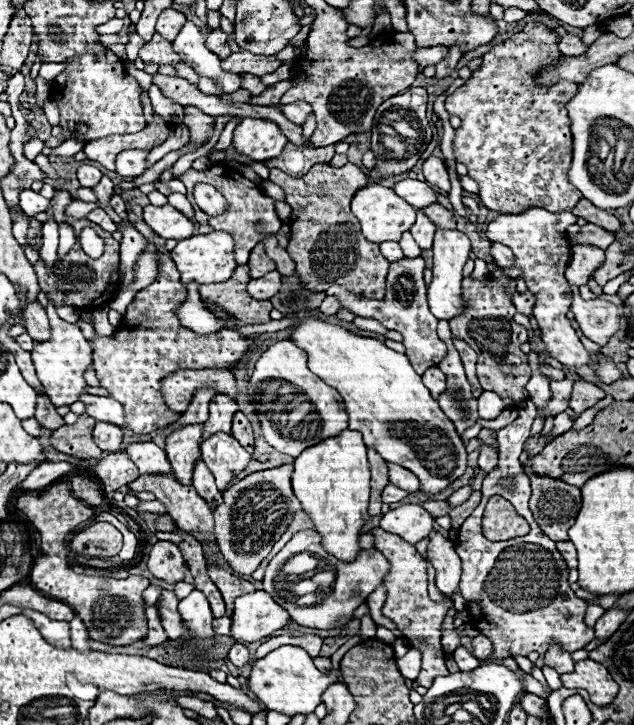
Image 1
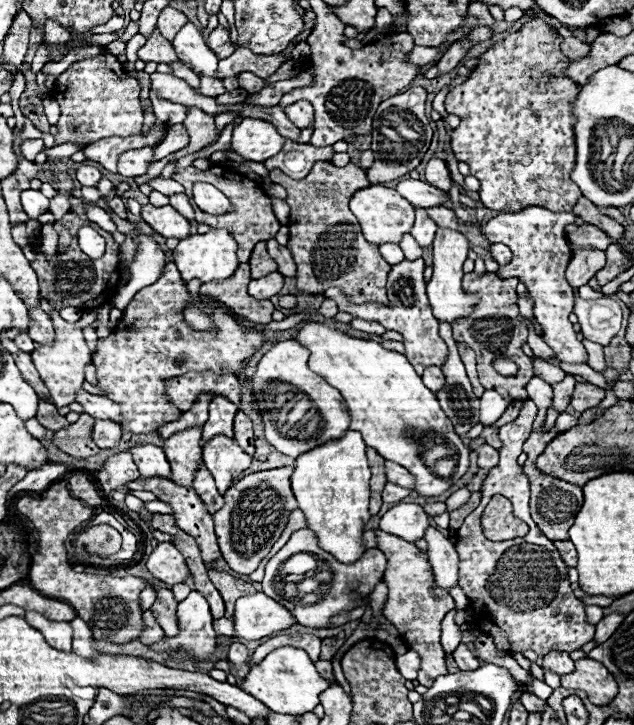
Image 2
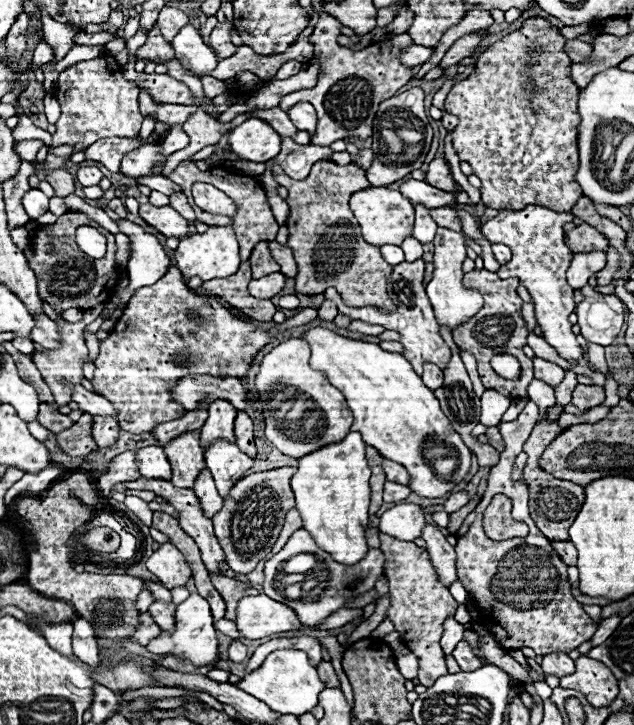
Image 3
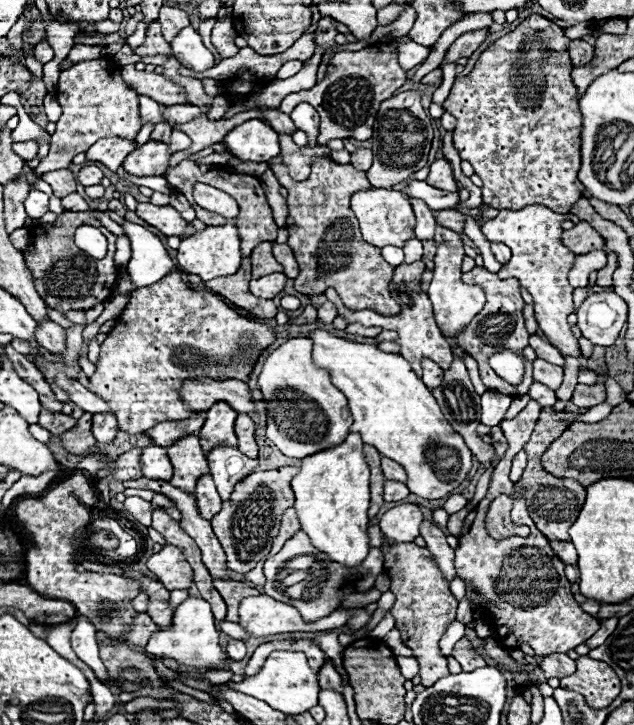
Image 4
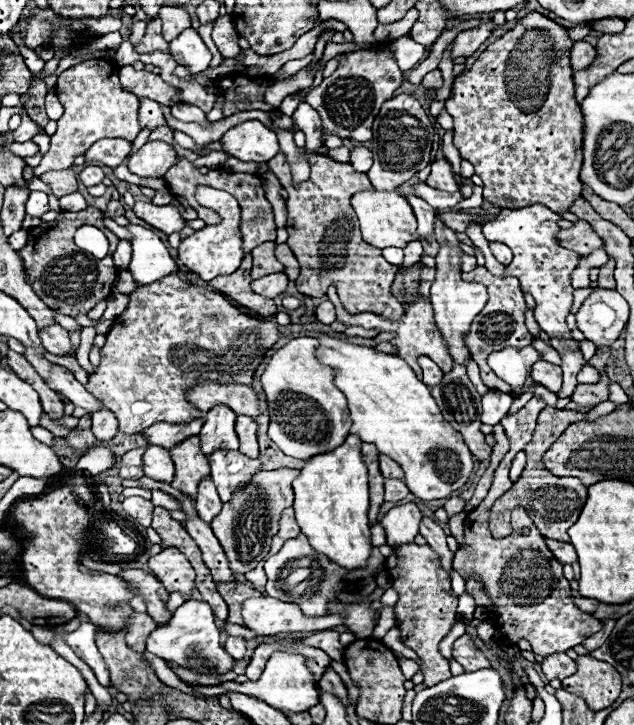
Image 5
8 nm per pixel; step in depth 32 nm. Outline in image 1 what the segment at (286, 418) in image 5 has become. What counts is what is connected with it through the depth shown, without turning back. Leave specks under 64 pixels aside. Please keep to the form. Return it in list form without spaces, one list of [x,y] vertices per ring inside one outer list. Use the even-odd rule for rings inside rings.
[[[290,340],[272,344],[254,364],[254,372],[248,378],[248,402],[254,404],[254,412],[260,420],[262,438],[282,454],[296,458],[306,448],[336,436],[348,428],[348,414],[342,404],[342,396],[324,384],[306,366],[306,352]]]

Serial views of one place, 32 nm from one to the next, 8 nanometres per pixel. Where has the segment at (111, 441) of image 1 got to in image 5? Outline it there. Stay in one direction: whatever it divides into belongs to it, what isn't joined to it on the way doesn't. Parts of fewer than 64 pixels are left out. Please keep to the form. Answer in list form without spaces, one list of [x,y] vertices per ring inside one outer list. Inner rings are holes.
[[[110,410],[92,412],[92,432],[100,442],[108,442],[118,432],[118,420]]]

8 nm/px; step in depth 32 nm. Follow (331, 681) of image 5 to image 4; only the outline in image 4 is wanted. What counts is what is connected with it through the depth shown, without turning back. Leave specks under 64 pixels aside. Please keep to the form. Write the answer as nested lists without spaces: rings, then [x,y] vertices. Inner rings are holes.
[[[330,662],[320,668],[318,680],[320,680],[320,684],[322,684],[324,690],[338,690],[338,692],[342,692],[342,680],[340,680],[338,672],[334,670],[334,666]]]

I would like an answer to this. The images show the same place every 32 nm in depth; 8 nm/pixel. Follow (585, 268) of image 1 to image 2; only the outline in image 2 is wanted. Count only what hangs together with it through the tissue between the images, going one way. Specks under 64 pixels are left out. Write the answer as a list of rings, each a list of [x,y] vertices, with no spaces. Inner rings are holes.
[[[578,248],[572,252],[572,260],[566,268],[566,280],[570,282],[570,286],[580,288],[588,284],[588,280],[604,266],[604,262],[606,262],[606,256],[602,250]]]

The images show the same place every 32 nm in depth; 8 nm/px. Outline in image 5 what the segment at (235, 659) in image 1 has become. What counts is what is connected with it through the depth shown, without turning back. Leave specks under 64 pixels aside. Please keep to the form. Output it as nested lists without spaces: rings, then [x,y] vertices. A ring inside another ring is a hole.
[[[230,636],[228,640],[226,640],[226,652],[234,658],[234,660],[242,660],[244,658],[244,654],[246,654],[246,642],[244,642],[244,638],[234,638],[234,636]]]

